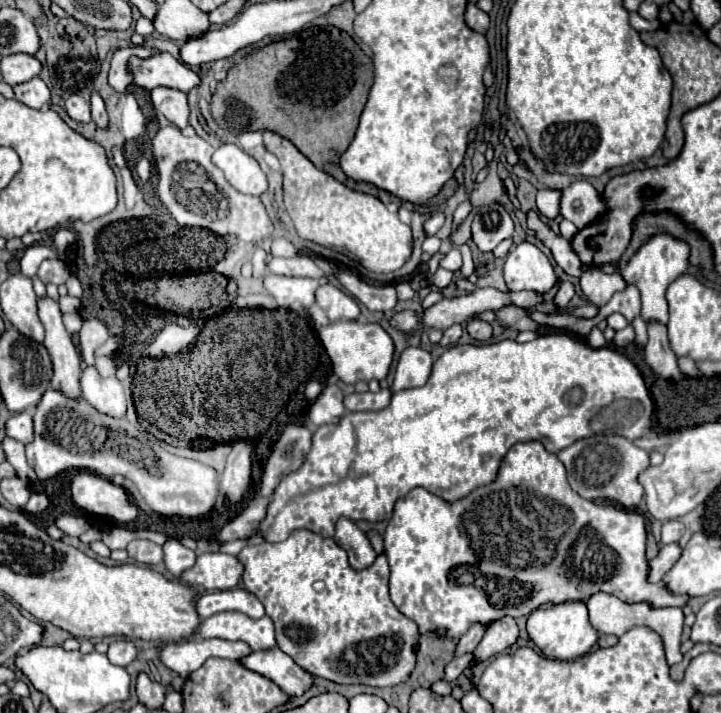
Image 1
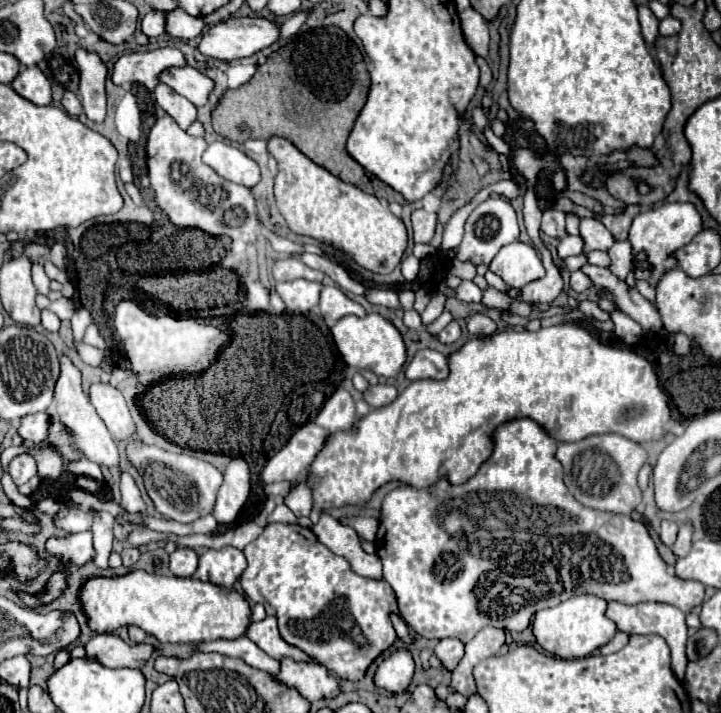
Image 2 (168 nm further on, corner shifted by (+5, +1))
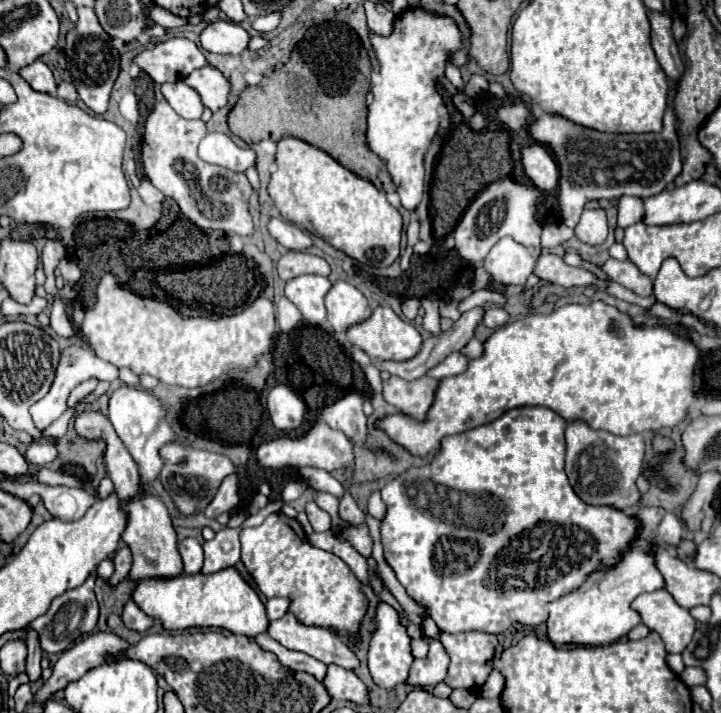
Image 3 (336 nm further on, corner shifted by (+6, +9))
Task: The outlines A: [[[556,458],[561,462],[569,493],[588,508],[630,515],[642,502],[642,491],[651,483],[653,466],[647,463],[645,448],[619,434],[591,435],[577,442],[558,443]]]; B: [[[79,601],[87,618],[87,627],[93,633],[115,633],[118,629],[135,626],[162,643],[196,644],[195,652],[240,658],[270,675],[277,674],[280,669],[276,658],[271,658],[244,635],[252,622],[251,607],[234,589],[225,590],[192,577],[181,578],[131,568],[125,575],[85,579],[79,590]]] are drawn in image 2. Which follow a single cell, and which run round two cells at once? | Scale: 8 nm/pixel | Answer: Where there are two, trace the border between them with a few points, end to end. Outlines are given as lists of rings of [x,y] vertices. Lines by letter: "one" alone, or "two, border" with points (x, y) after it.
A: two, border (646, 463), (637, 472), (637, 485), (642, 490)
B: two, border (244, 635), (232, 639), (203, 640), (196, 644)

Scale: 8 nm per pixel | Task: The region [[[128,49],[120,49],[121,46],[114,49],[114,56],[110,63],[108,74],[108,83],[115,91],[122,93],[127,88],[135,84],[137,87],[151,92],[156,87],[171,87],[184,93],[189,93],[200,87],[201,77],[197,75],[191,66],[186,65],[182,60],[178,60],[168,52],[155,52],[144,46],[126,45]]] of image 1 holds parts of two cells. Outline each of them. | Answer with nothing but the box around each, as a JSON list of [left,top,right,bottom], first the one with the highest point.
[[108,45,156,93],[129,52,201,93]]

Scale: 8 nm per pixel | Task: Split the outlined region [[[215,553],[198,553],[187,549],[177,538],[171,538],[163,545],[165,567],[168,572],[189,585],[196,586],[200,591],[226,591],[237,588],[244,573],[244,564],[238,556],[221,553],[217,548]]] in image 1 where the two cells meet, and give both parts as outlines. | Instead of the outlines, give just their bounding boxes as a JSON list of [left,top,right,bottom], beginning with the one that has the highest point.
[[163,538,198,578],[179,548,244,591]]

